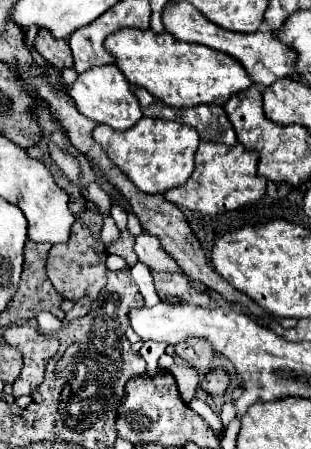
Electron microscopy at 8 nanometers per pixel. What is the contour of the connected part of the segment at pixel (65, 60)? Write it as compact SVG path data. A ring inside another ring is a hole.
M39 30L37 38L35 38L35 50L43 56L43 60L57 68L73 68L73 56L71 56L71 48L67 44L67 40L55 40L49 32Z

